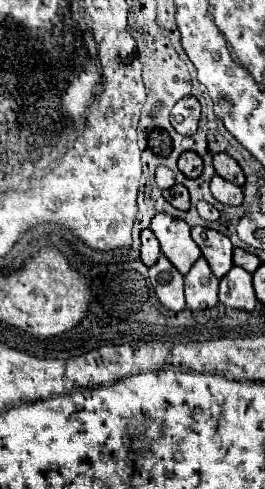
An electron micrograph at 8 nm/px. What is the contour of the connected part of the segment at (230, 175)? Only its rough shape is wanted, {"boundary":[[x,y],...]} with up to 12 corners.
{"boundary":[[216,154],[214,168],[224,180],[244,186],[244,172],[232,156]]}

